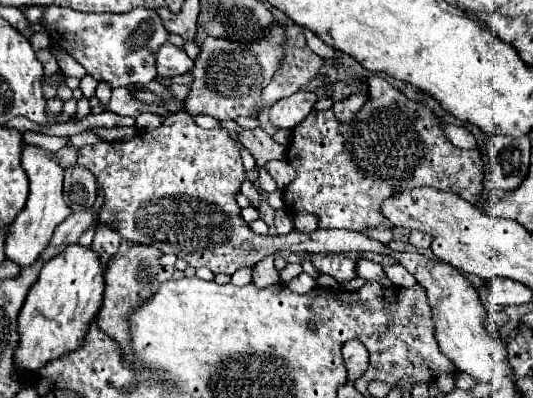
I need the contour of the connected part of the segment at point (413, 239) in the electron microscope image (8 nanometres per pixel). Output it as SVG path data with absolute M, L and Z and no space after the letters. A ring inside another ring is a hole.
M412 231L408 237L408 243L418 247L418 249L428 249L432 243L432 237L428 233L422 233L422 231Z

